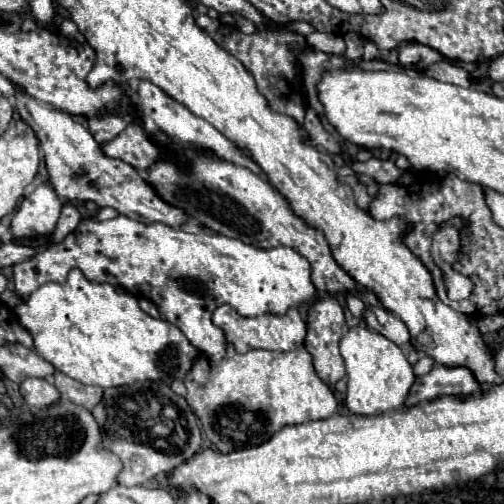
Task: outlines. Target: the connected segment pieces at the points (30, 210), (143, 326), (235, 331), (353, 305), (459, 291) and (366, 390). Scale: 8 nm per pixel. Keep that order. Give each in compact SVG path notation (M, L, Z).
M37 182L35 188L23 196L13 220L11 220L11 236L13 238L29 238L51 234L59 220L63 202L47 182Z
M73 268L63 284L47 282L29 294L15 310L19 324L31 334L33 346L41 358L45 358L55 370L67 374L81 384L93 384L101 388L125 386L145 380L171 382L173 378L183 378L197 358L197 350L183 338L179 328L169 322L155 320L147 316L137 300L119 286L99 284L87 280L81 270Z
M219 306L213 312L213 324L223 330L225 340L231 342L237 352L247 352L253 348L287 352L287 350L293 350L295 346L303 344L305 330L307 330L297 308L289 308L287 314L283 314L283 316L263 314L263 316L255 316L255 318L245 318L245 316L239 316L231 306Z
M345 294L345 304L347 304L349 312L351 312L355 318L361 318L361 316L363 316L365 302L363 302L361 298L357 298L355 294Z
M451 266L442 268L447 295L451 300L467 299L473 290L473 282L464 275L456 272Z
M359 324L349 328L341 336L339 352L347 368L345 404L353 414L371 416L371 414L383 414L387 410L403 406L405 396L411 388L411 382L415 382L415 374L397 344L377 334L375 330L369 330L365 324Z

